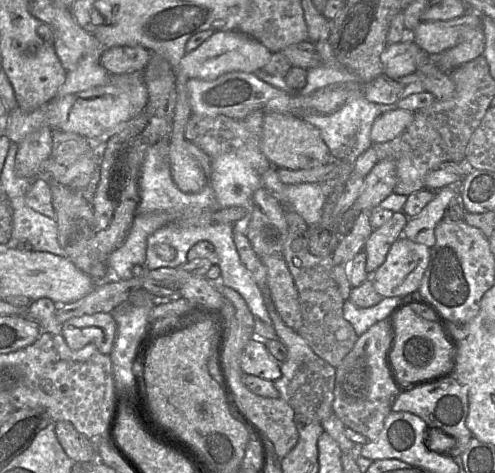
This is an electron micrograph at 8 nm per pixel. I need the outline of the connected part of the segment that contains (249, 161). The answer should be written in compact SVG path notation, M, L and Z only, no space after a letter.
M254 111L242 120L249 131L248 140L240 147L211 159L210 185L215 193L216 208L242 207L245 216L232 224L233 231L241 234L247 232L252 213L252 196L256 190L262 187L263 173L272 167L260 150L260 139L264 116L263 111Z

